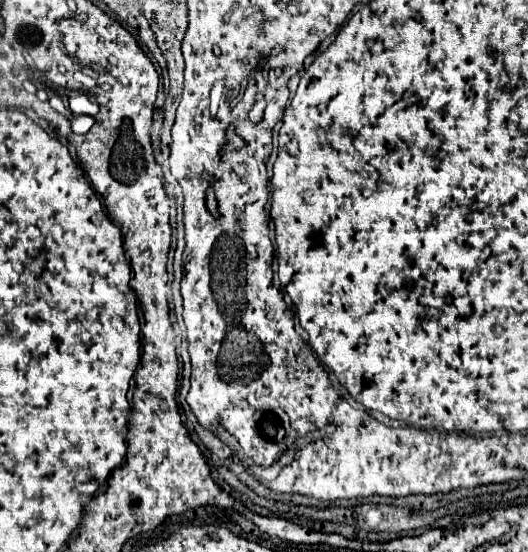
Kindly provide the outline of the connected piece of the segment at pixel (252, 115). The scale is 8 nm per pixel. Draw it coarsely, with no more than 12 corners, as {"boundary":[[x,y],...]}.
{"boundary":[[258,93],[254,105],[248,112],[253,123],[262,120],[266,101]]}

